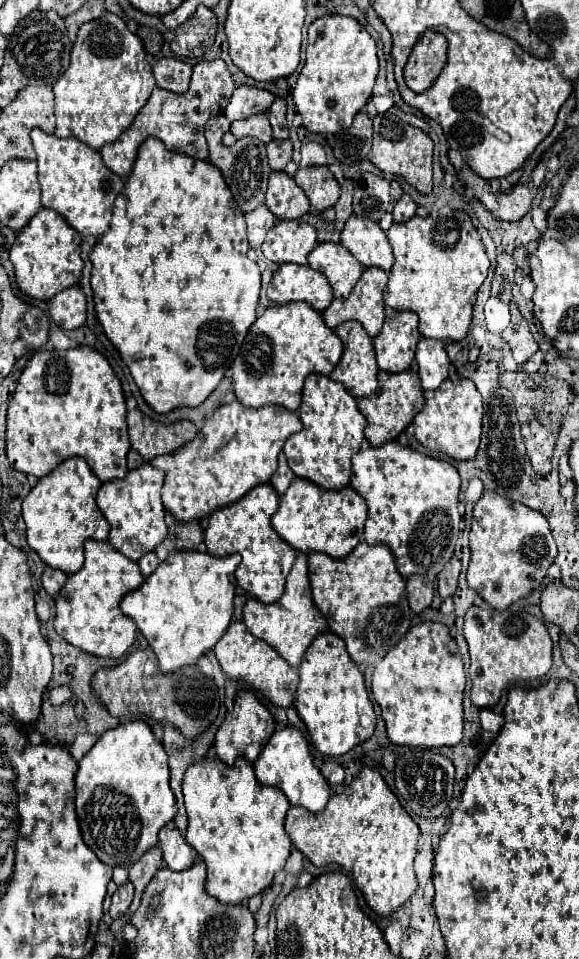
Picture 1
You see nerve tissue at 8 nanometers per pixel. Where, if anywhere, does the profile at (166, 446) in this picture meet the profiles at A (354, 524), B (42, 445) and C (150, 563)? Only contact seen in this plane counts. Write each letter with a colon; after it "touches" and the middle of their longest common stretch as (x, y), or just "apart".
A: apart
B: touches (127, 429)
C: apart

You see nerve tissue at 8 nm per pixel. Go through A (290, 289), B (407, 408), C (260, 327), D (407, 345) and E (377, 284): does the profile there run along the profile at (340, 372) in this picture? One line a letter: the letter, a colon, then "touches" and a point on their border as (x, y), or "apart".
A: apart
B: touches (378, 388)
C: touches (342, 352)
D: touches (375, 354)
E: touches (357, 322)

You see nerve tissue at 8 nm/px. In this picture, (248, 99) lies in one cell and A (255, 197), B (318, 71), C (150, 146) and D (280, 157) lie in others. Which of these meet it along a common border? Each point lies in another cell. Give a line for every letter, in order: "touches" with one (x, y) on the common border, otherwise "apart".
A: touches (226, 118)
B: apart
C: apart
D: apart

